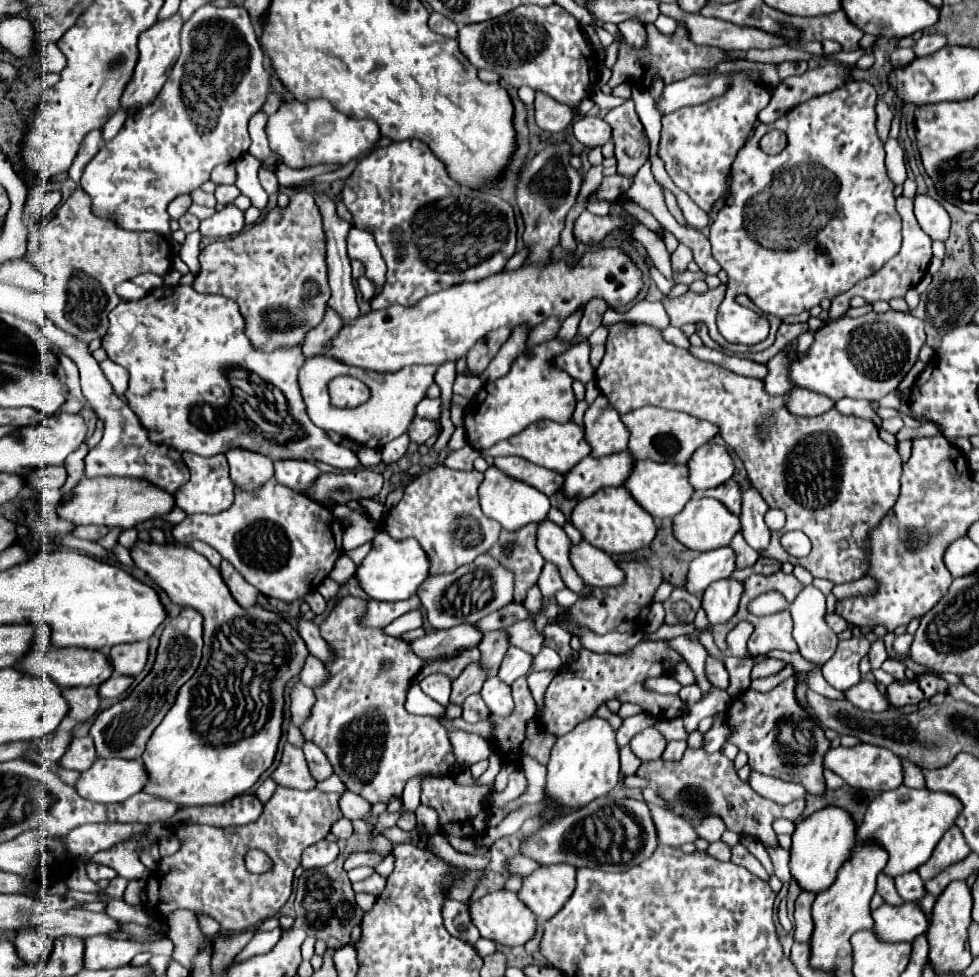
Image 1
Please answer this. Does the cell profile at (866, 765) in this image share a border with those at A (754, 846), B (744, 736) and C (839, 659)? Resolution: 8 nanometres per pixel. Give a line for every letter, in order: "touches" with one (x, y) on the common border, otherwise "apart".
A: apart
B: touches (822, 758)
C: apart

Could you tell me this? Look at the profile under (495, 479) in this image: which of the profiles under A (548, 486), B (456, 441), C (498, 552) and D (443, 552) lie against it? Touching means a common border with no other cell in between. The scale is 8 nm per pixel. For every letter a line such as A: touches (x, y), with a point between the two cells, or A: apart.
A: touches (520, 480)
B: apart
C: touches (520, 527)
D: touches (482, 509)

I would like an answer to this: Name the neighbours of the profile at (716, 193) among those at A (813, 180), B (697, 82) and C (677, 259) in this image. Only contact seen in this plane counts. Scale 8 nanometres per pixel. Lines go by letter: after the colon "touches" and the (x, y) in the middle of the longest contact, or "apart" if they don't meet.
A: touches (738, 151)
B: touches (703, 102)
C: apart

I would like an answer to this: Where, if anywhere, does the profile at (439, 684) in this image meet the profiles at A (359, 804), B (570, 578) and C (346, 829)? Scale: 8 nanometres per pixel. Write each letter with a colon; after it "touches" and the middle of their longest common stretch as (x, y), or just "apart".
A: apart
B: apart
C: apart

